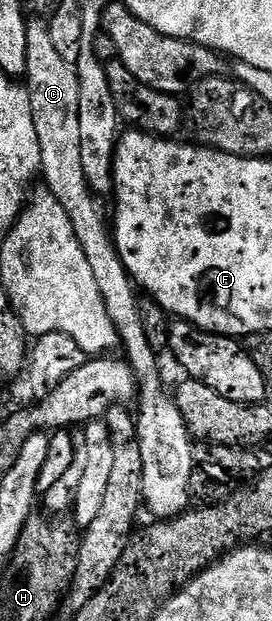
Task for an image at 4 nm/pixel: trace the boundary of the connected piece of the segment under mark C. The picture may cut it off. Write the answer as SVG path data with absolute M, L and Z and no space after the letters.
M33 16L28 19L27 28L27 68L23 75L23 85L29 92L31 116L35 120L35 136L39 136L39 152L41 153L40 177L45 178L44 185L53 193L55 200L67 208L67 216L71 216L71 228L75 228L75 240L83 248L83 256L87 256L87 264L91 264L91 273L95 276L95 284L99 284L99 296L103 296L103 304L107 308L107 316L111 316L111 324L115 324L120 345L125 345L124 361L133 369L139 387L139 401L136 403L135 421L139 452L143 452L143 488L141 496L144 509L153 513L157 520L173 518L183 514L191 506L189 485L191 472L195 465L194 439L189 433L187 424L179 412L176 401L165 395L161 387L161 370L157 367L157 354L145 335L145 322L141 319L141 306L137 303L138 287L130 278L127 268L113 242L110 225L107 223L107 210L101 207L102 199L87 184L87 176L83 176L83 160L79 153L79 80L74 66L67 64L63 56L53 47L48 21Z

